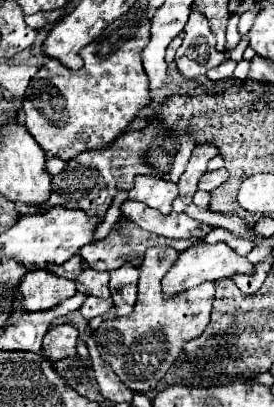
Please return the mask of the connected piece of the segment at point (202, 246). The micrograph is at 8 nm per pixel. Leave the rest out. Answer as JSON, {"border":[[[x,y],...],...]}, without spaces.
{"border":[[[197,243],[193,247],[189,247],[187,251],[183,251],[175,263],[175,267],[169,269],[169,273],[163,277],[163,291],[167,295],[175,295],[175,293],[181,293],[183,289],[191,289],[191,287],[197,287],[205,281],[217,281],[217,279],[223,279],[223,277],[233,277],[233,275],[239,275],[239,273],[245,273],[245,275],[253,275],[255,273],[255,265],[247,259],[247,257],[241,257],[237,255],[227,243]]]}

